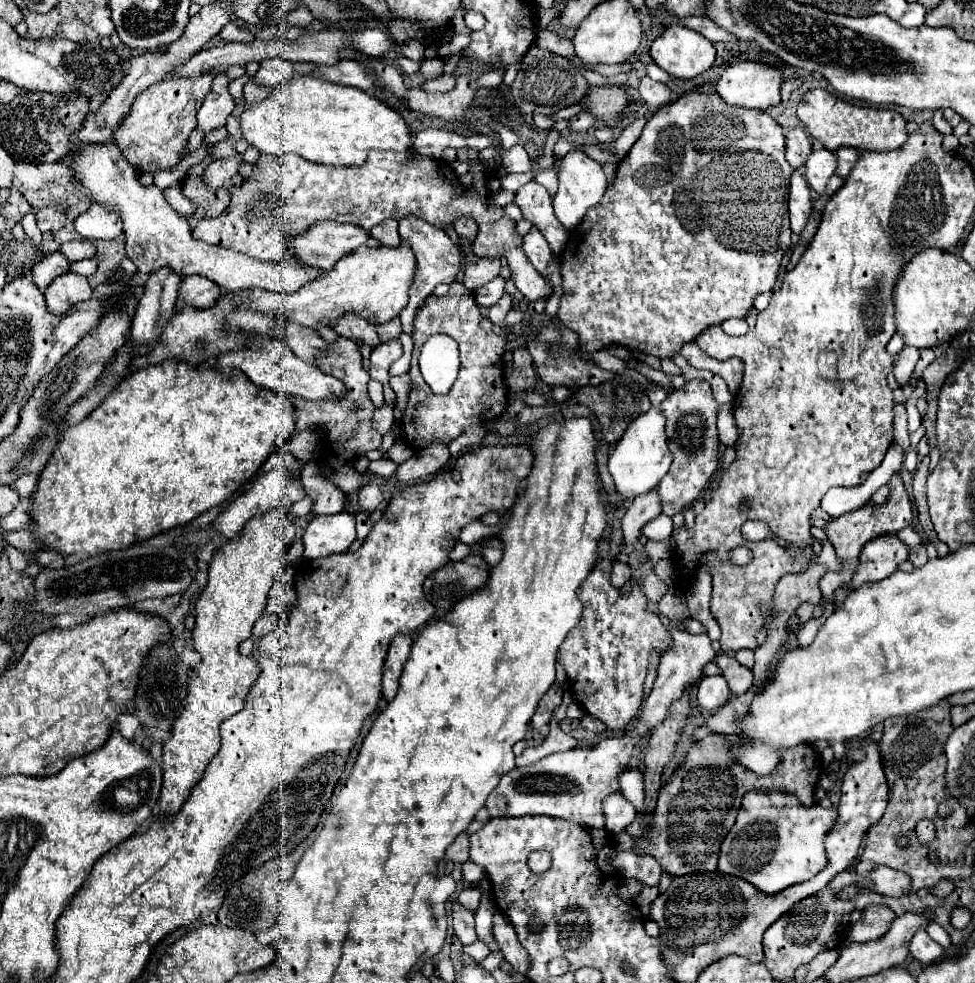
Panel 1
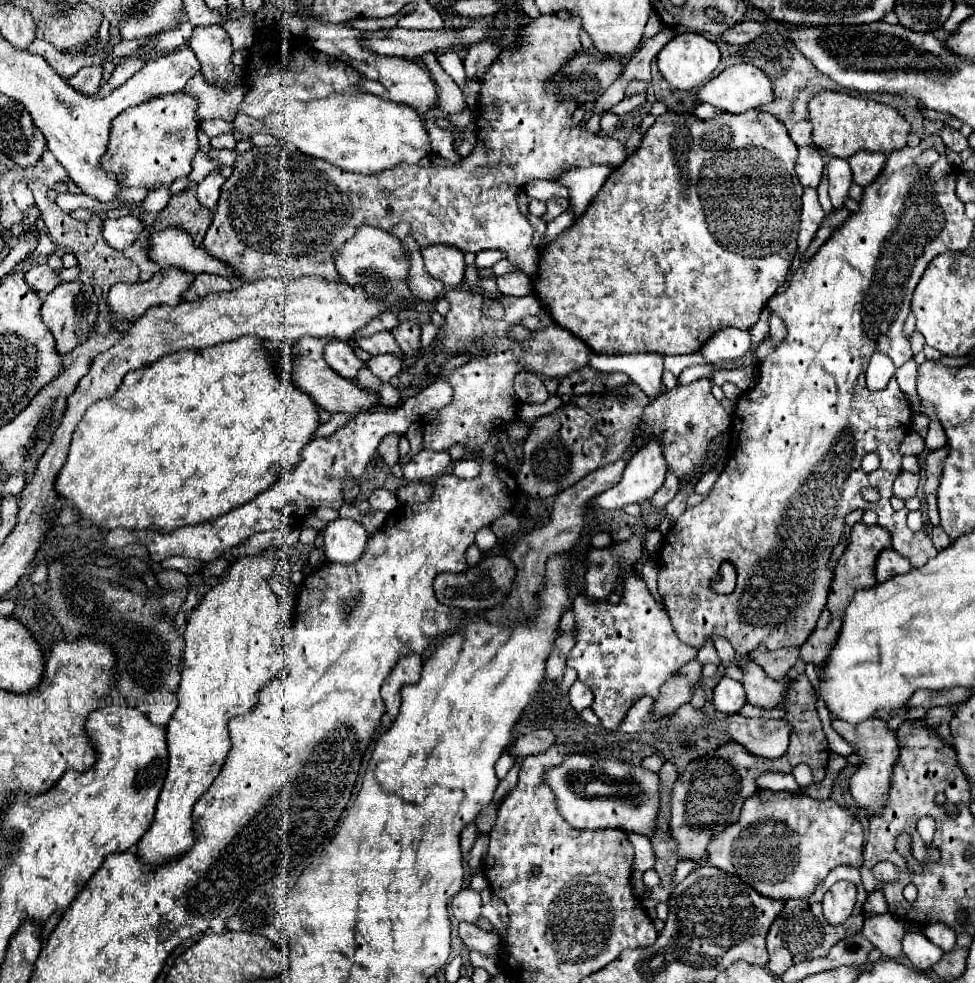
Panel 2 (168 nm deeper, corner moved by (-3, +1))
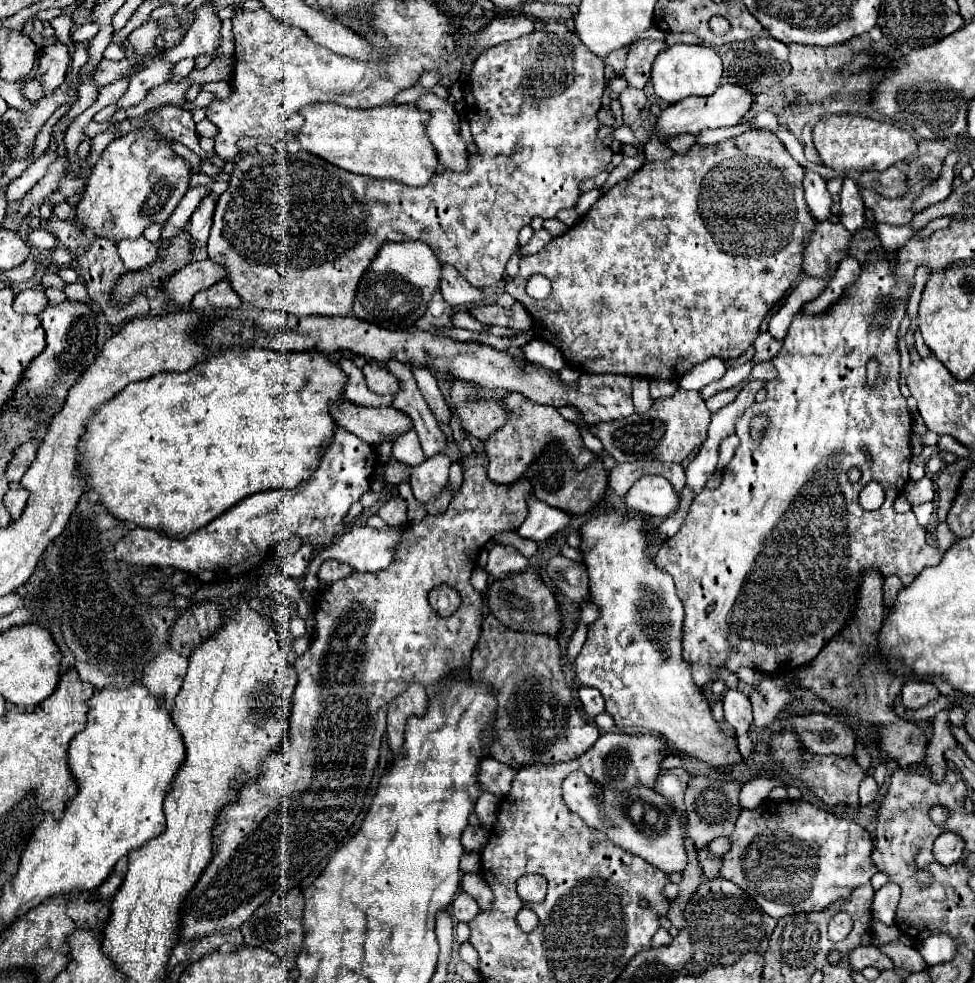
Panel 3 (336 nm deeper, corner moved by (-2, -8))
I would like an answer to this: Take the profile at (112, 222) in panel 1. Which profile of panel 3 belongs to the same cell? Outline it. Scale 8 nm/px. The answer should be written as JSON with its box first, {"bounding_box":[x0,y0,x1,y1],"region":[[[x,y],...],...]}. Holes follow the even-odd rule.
{"bounding_box":[117,235,157,271],"region":[[[143,235],[137,239],[119,239],[117,241],[117,253],[125,263],[127,271],[137,271],[147,267],[147,263],[153,263],[157,257],[157,245],[147,241]]]}

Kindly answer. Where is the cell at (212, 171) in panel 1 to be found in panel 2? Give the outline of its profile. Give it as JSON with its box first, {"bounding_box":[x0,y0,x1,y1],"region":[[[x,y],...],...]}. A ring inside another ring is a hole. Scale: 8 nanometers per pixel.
{"bounding_box":[196,172,224,208],"region":[[[210,172],[196,188],[196,198],[198,202],[204,206],[204,208],[214,208],[216,202],[218,202],[218,196],[220,196],[220,188],[224,184],[224,178],[216,172]]]}

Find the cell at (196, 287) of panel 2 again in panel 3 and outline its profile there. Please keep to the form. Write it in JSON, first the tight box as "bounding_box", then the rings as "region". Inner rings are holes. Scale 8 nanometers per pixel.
{"bounding_box":[191,281,241,311],"region":[[[217,281],[209,289],[197,293],[191,301],[191,309],[195,311],[217,311],[217,309],[239,309],[241,299],[225,281]]]}

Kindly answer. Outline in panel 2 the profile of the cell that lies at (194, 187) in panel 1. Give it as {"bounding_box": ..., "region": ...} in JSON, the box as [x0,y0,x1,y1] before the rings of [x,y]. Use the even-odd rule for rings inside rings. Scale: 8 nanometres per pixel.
{"bounding_box":[156,190,214,246],"region":[[[184,190],[170,198],[170,204],[158,214],[156,218],[156,230],[164,230],[164,226],[176,226],[186,230],[192,236],[192,242],[196,246],[202,244],[204,234],[212,222],[214,210],[202,208],[196,202],[194,190]]]}

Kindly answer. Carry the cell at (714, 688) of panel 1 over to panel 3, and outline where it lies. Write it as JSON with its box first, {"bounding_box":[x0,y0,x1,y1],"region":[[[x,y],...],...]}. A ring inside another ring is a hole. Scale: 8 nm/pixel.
{"bounding_box":[723,689,753,739],"region":[[[729,689],[723,697],[723,711],[725,711],[725,721],[735,729],[737,739],[749,737],[747,731],[753,725],[749,697],[739,689]]]}

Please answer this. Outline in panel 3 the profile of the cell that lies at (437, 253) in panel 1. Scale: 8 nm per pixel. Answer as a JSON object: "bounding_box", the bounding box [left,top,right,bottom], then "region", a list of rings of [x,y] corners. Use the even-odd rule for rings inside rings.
{"bounding_box":[439,265,485,307],"region":[[[441,265],[441,281],[439,289],[445,297],[445,301],[453,307],[475,307],[475,303],[483,303],[485,295],[477,289],[471,287],[463,275],[451,267],[451,265]]]}

